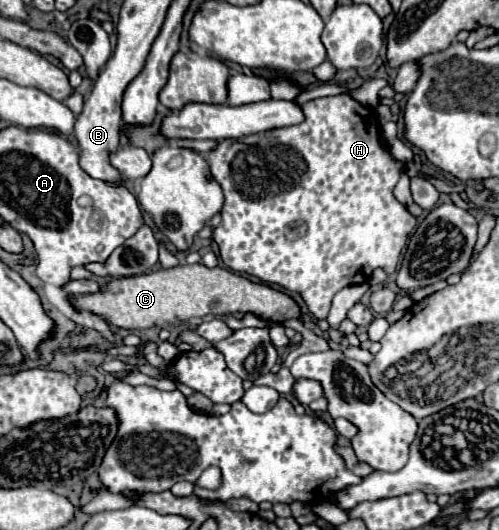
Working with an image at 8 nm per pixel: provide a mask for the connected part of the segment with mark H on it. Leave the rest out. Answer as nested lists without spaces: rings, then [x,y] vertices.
[[[343,94],[343,96],[311,100],[311,102],[303,104],[303,112],[305,112],[305,122],[301,122],[297,126],[265,130],[265,132],[243,136],[239,140],[219,140],[217,146],[207,154],[209,172],[221,184],[223,198],[225,198],[223,210],[221,210],[221,224],[217,228],[213,228],[213,240],[219,244],[221,260],[225,262],[227,268],[231,268],[235,272],[241,272],[241,274],[255,276],[255,278],[259,278],[263,282],[269,282],[269,284],[285,286],[287,290],[295,290],[303,296],[309,310],[317,318],[327,318],[329,308],[331,308],[331,300],[341,288],[351,286],[351,284],[367,282],[375,268],[383,268],[387,274],[393,274],[397,270],[401,250],[407,242],[409,232],[413,232],[413,228],[417,224],[417,218],[393,196],[395,184],[397,184],[399,176],[403,174],[405,164],[395,160],[391,156],[391,152],[385,148],[375,108],[369,108],[369,106],[357,102],[355,98],[351,98],[349,94]]]

